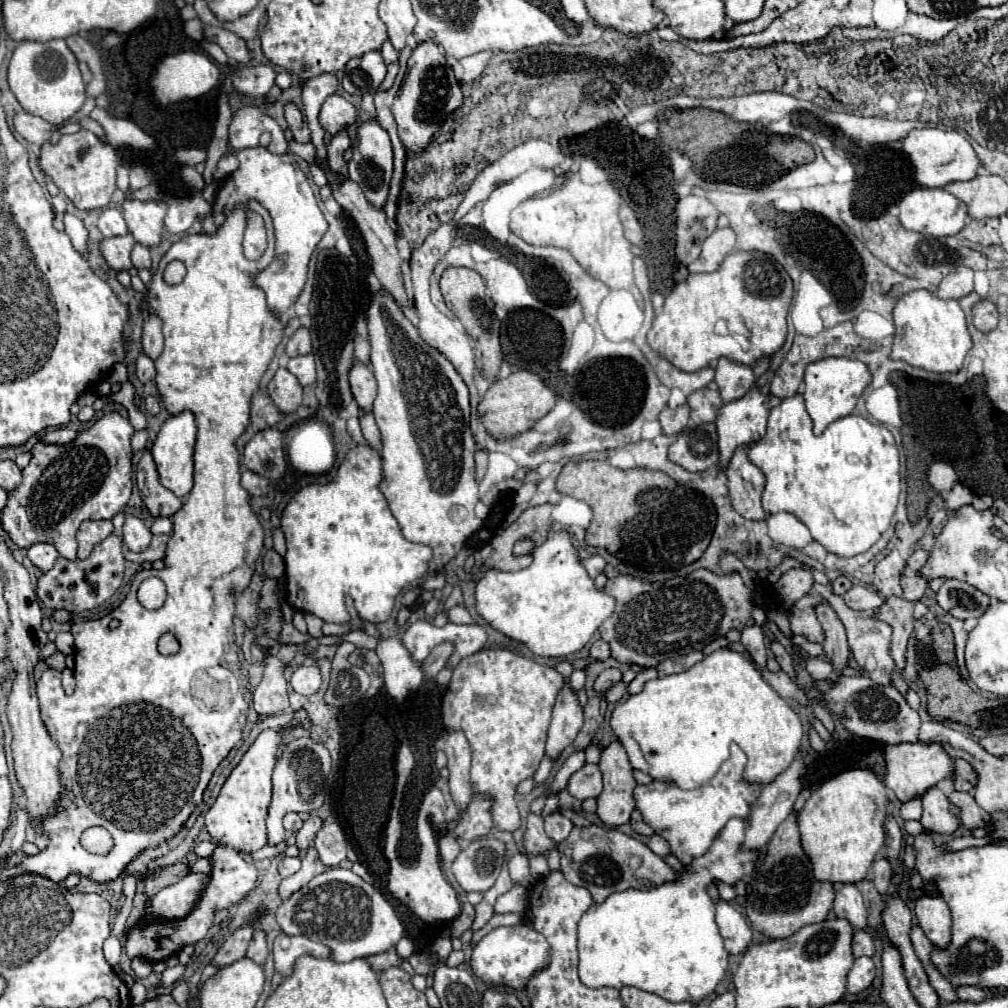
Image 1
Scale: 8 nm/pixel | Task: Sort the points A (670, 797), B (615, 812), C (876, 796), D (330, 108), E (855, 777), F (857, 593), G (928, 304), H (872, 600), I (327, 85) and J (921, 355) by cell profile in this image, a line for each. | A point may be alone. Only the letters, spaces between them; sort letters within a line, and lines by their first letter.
A
B
C E
D
F H
G J
I

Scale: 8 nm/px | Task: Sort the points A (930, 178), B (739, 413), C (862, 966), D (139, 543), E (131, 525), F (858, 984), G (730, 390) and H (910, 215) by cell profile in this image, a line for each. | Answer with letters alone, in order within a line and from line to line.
A
B
C F
D E
G
H

